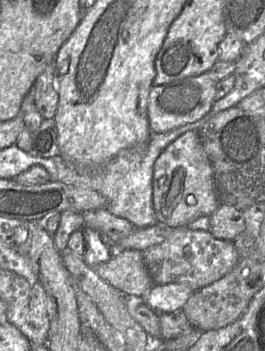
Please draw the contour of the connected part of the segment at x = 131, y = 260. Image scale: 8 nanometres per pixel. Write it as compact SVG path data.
M117 249L107 262L93 268L124 294L144 296L154 285L143 254L136 249Z

